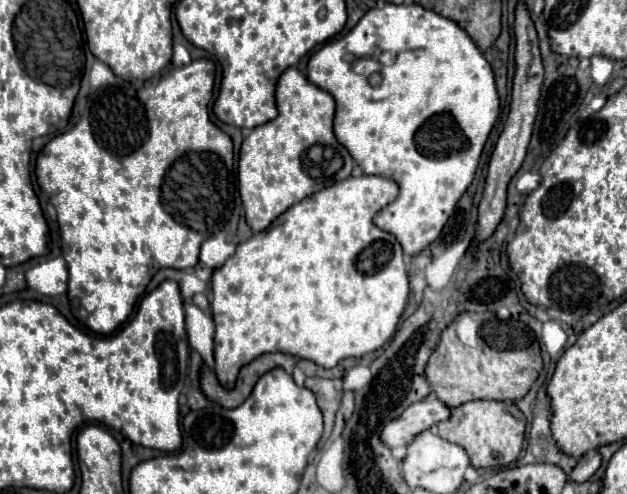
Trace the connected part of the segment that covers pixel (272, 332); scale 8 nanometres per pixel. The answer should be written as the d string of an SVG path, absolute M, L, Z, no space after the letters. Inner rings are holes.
M350 176L330 188L324 188L320 192L314 192L310 196L306 196L302 202L294 204L292 208L288 208L280 218L274 220L274 224L270 228L266 228L264 232L252 236L250 240L238 244L236 254L226 260L226 264L218 270L214 270L212 276L212 318L216 324L216 338L214 338L214 360L216 360L216 376L220 380L220 384L224 388L234 388L236 376L240 372L242 366L250 364L254 358L258 358L260 354L266 352L286 352L290 356L296 358L304 358L304 360L312 360L322 368L334 368L340 360L346 358L362 358L368 352L376 352L380 350L396 332L396 326L400 322L400 316L404 312L404 306L408 302L408 274L406 274L406 266L404 266L404 254L402 254L402 246L398 244L398 240L380 230L378 226L374 226L372 218L378 210L382 210L386 204L390 204L394 198L398 196L398 184L394 180L388 180L384 176Z

